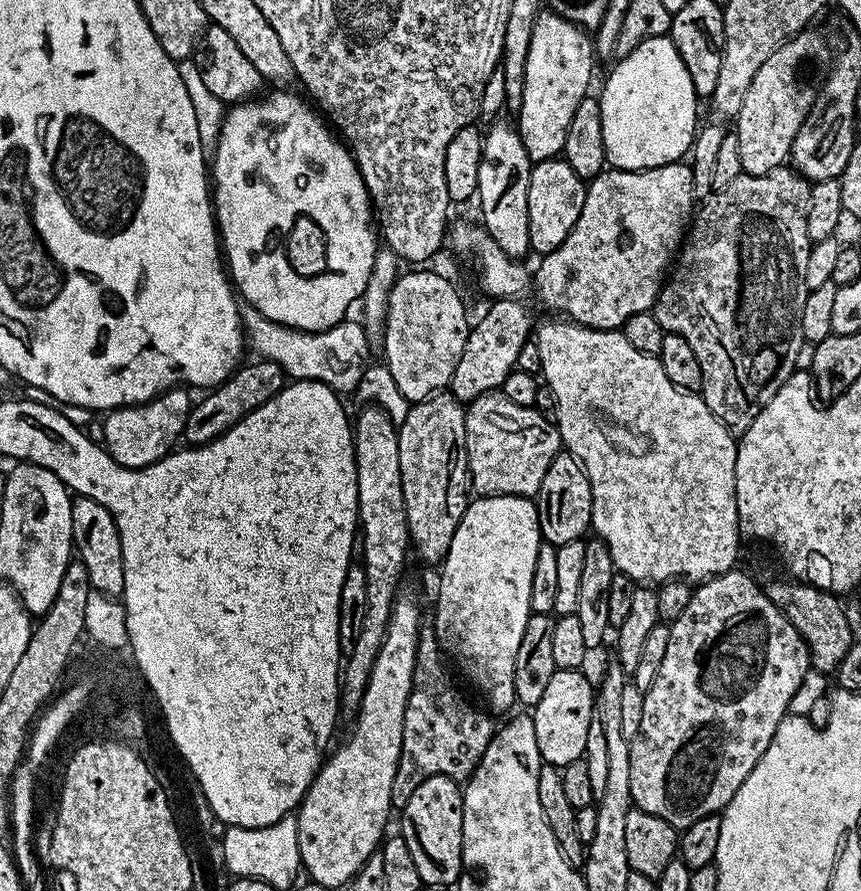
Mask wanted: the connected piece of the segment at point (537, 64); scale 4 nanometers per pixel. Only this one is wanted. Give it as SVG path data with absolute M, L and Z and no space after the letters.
M544 10L536 18L534 34L530 34L530 54L526 56L526 82L522 90L522 106L518 113L518 131L526 154L534 162L559 157L564 150L566 130L574 118L574 110L589 95L592 84L594 44L589 33L577 24L571 24L554 11Z

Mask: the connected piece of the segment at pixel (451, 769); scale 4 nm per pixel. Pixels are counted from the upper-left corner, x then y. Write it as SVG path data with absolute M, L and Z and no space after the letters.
M428 626L421 627L414 682L402 722L402 754L392 787L392 807L396 810L404 809L410 794L414 794L426 778L448 776L457 782L467 781L480 765L482 754L494 735L491 718L479 712L452 685L452 676L444 660L446 656L435 631Z

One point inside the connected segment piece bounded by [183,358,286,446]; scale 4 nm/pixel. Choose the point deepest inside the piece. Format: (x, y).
(251, 385)

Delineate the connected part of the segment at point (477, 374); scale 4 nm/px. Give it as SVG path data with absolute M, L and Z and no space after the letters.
M496 298L484 312L480 321L473 323L468 330L466 346L462 350L462 358L458 358L458 366L452 375L450 391L457 400L471 402L488 392L495 392L503 385L506 374L516 368L518 350L529 343L534 332L532 316L520 305L516 298Z

